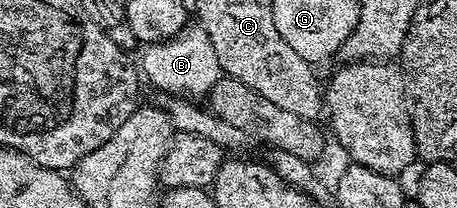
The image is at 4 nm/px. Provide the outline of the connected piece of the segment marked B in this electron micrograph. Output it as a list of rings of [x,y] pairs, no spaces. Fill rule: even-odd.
[[[193,22],[179,36],[173,36],[162,44],[150,44],[144,49],[139,68],[154,84],[154,89],[170,92],[172,96],[186,98],[208,97],[209,92],[223,77],[219,66],[219,57],[215,54],[215,46],[211,46],[211,38],[201,29],[201,25]]]

